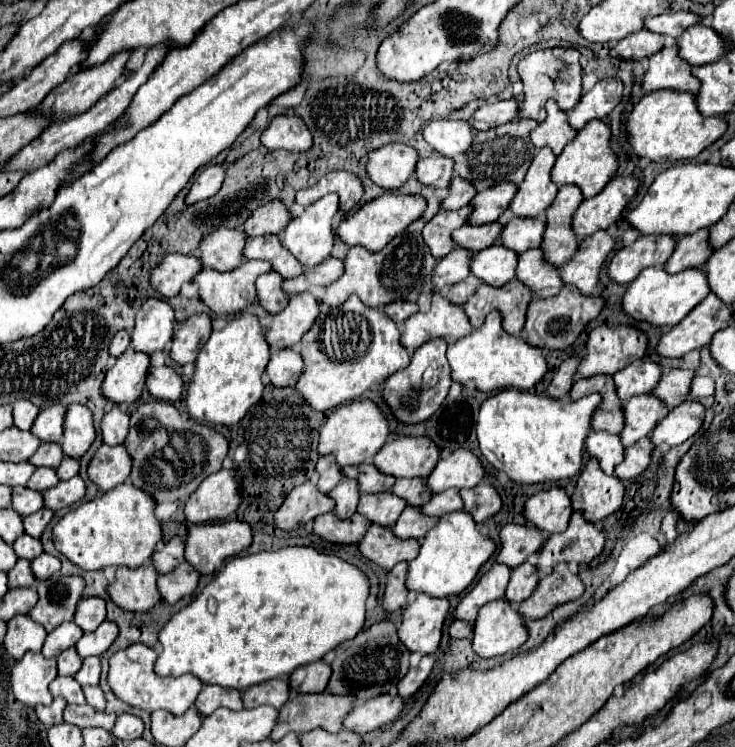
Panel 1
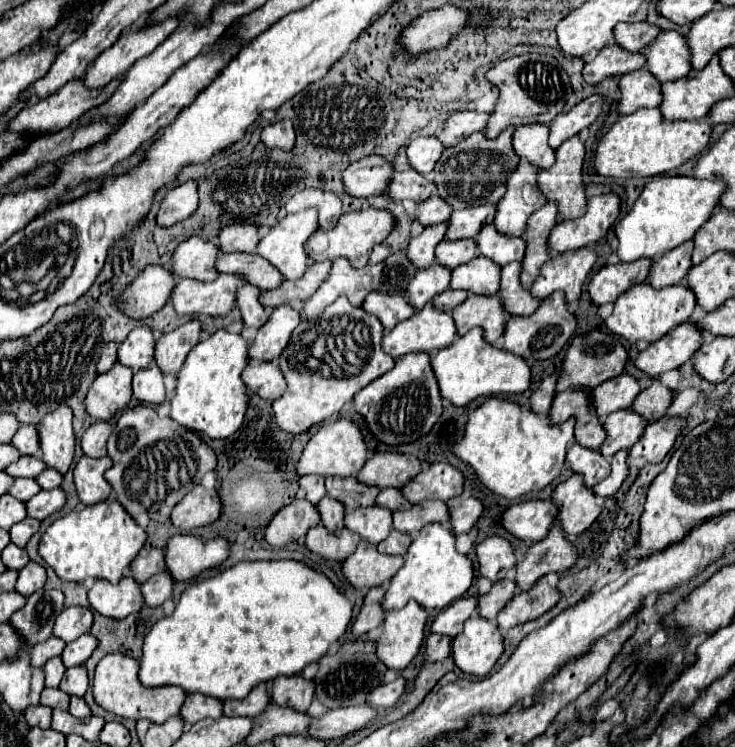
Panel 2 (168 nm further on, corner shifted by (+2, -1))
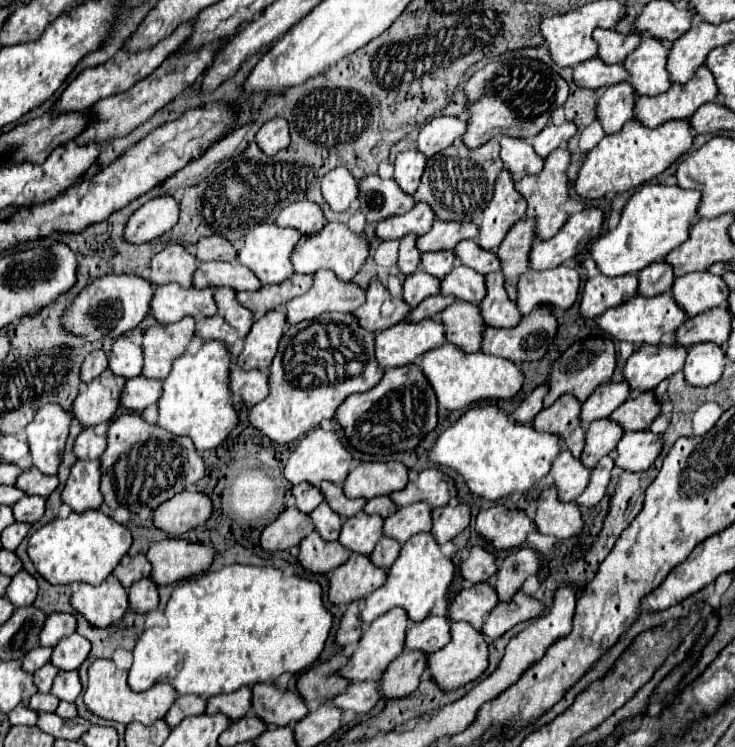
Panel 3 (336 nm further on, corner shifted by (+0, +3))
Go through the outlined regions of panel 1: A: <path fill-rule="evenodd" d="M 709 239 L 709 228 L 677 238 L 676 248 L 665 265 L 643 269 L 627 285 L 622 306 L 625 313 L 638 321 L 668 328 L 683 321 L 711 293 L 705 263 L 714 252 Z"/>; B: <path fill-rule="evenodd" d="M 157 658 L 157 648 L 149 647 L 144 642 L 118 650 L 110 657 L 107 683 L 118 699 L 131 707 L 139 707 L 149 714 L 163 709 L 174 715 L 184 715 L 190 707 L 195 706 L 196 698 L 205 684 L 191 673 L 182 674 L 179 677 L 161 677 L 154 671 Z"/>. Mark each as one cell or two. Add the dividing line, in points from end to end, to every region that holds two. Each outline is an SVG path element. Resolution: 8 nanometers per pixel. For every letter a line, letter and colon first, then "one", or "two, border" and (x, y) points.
A: two, border (665, 265), (664, 267), (672, 273), (692, 266), (704, 268)
B: one

